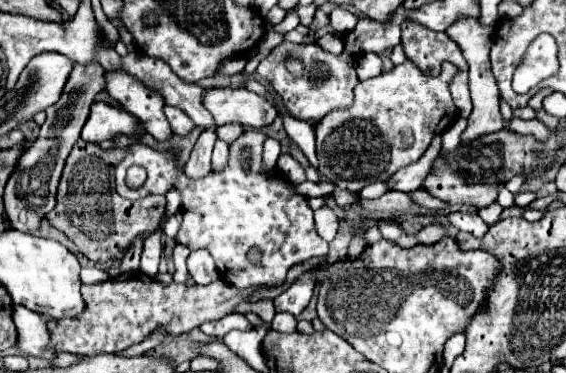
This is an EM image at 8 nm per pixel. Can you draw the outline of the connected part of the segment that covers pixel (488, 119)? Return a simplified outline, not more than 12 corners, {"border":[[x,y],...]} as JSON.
{"border":[[461,17],[447,29],[469,63],[473,113],[461,141],[509,129],[549,137],[537,119],[503,119],[491,73],[493,27]]}

